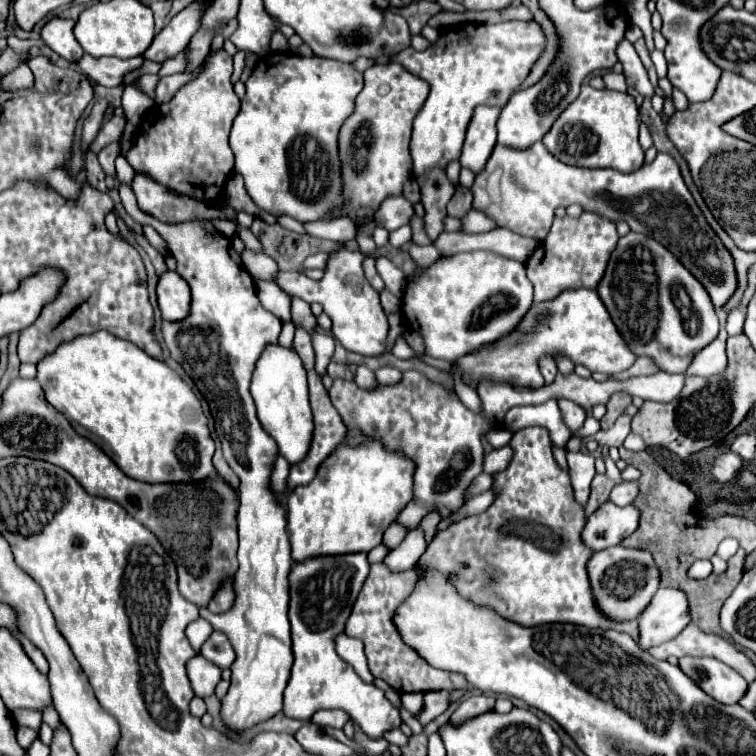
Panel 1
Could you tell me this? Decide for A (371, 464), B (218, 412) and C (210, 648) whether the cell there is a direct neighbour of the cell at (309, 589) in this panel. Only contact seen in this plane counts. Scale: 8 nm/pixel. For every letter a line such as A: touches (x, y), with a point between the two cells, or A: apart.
A: touches (330, 554)
B: touches (290, 635)
C: apart

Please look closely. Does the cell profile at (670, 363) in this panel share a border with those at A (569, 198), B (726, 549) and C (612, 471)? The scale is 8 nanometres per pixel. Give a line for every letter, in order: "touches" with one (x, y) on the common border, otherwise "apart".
A: touches (680, 262)
B: apart
C: apart

